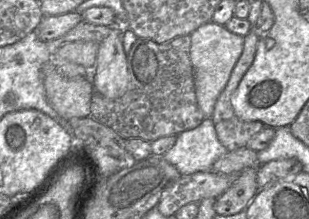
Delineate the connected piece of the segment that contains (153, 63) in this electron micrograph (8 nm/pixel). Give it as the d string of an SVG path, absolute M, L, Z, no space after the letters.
M190 35L165 43L138 37L126 54L129 72L126 92L119 98L109 99L94 91L90 116L124 139L140 138L149 142L199 126L205 117L197 103L190 47Z

